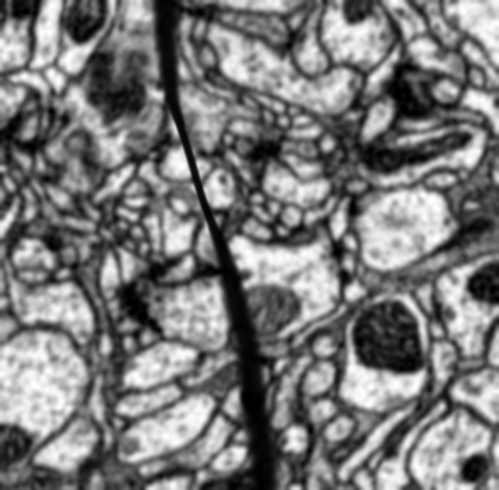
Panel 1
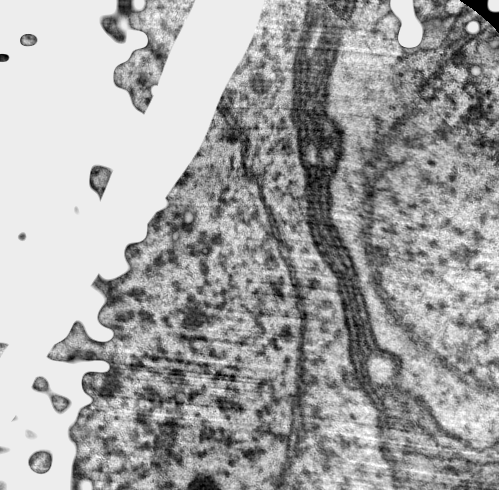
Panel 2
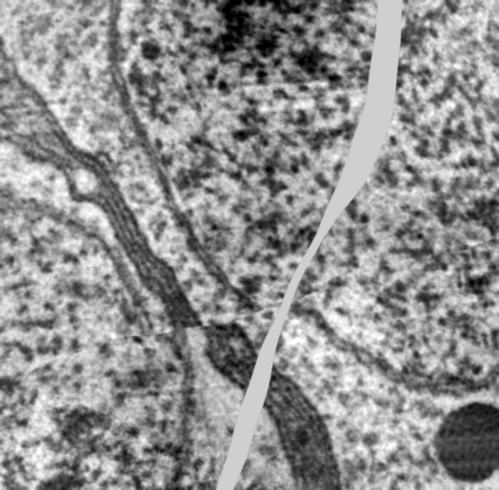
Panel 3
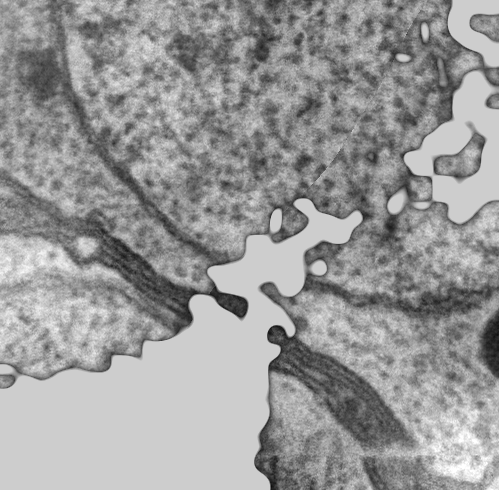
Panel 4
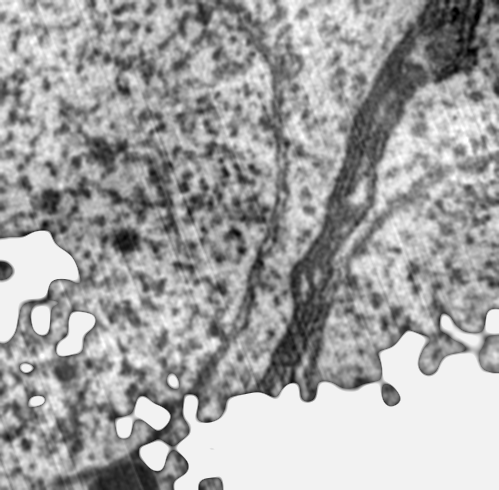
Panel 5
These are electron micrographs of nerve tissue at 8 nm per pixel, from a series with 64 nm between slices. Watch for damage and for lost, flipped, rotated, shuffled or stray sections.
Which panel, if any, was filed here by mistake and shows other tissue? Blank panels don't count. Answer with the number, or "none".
1

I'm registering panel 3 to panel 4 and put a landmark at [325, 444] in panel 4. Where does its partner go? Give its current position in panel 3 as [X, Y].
[258, 463]

